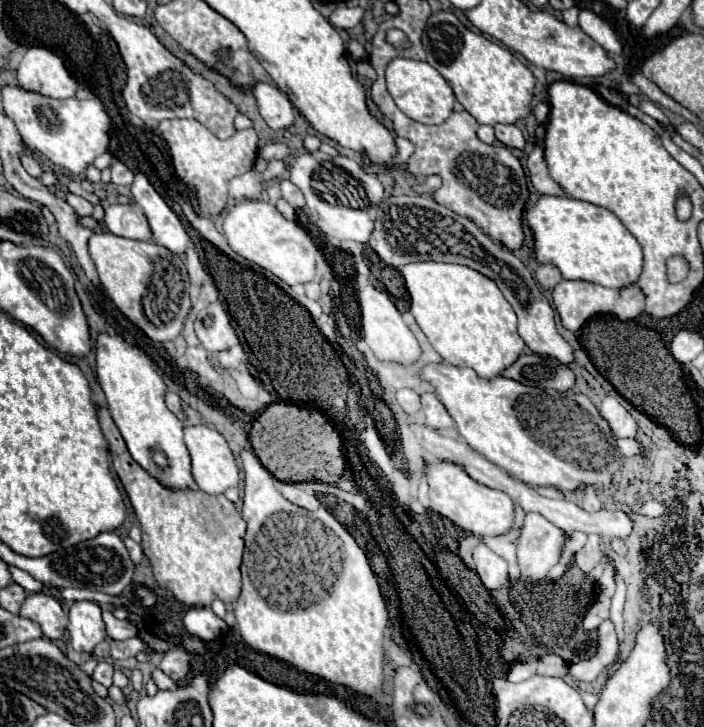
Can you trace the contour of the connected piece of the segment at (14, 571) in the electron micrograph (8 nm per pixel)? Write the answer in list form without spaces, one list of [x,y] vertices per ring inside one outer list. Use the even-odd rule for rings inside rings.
[[[8,566],[8,572],[12,574],[12,580],[16,584],[20,584],[26,592],[42,592],[44,588],[48,588],[42,580],[36,580],[34,576],[30,576],[28,572],[20,570],[20,568],[14,568],[14,566]]]

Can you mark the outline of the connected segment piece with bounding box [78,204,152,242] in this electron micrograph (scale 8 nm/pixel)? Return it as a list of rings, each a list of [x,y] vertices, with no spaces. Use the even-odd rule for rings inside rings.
[[[110,204],[104,210],[102,220],[94,220],[92,216],[78,216],[82,226],[88,226],[90,230],[104,230],[122,238],[152,242],[152,230],[148,226],[148,218],[144,218],[144,212],[138,206],[122,206],[122,204]]]

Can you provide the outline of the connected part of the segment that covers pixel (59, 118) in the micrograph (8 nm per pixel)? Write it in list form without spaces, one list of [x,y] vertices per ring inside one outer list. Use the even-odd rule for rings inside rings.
[[[6,84],[2,86],[2,104],[4,114],[14,120],[26,146],[44,154],[52,164],[74,174],[82,174],[96,156],[104,154],[108,146],[112,120],[98,98],[56,100],[44,98],[42,94],[32,94],[32,90],[24,90],[18,84]]]

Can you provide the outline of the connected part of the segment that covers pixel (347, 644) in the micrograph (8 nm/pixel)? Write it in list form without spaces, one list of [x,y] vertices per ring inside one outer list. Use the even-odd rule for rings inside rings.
[[[252,448],[242,450],[240,458],[246,472],[242,516],[248,522],[248,530],[242,562],[244,586],[238,600],[234,602],[234,614],[244,642],[258,652],[290,662],[292,666],[308,674],[322,676],[366,696],[374,694],[376,690],[380,690],[384,680],[382,638],[384,628],[388,626],[388,612],[378,580],[364,550],[358,546],[348,528],[340,524],[326,508],[314,510],[314,506],[310,504],[308,486],[276,482],[276,478],[262,466]]]

